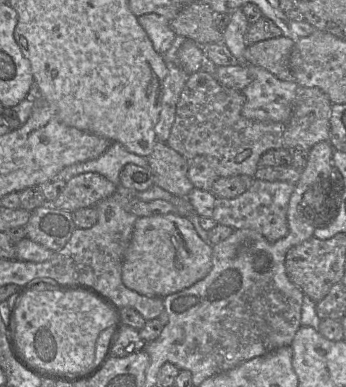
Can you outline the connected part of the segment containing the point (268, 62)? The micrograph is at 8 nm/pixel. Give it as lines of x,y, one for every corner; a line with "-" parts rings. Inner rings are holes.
285,36
266,39
248,44
244,58
249,64
269,71
279,80
292,82
294,77
289,67
289,58
293,46
294,41

